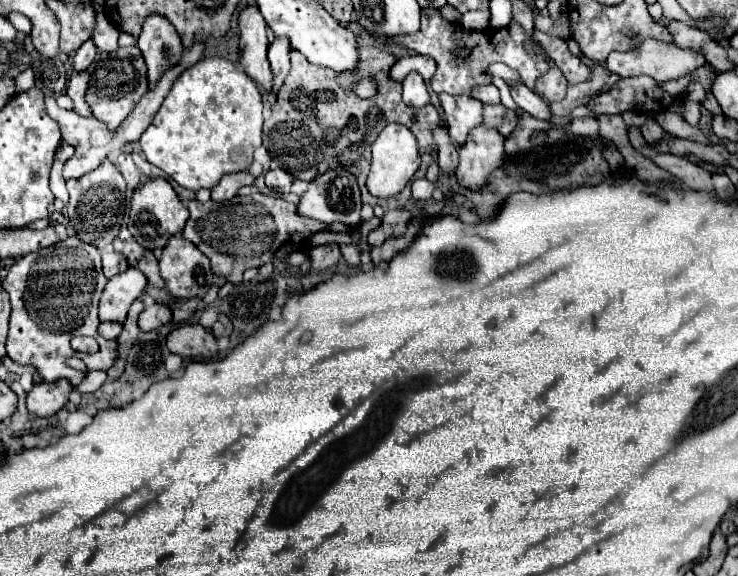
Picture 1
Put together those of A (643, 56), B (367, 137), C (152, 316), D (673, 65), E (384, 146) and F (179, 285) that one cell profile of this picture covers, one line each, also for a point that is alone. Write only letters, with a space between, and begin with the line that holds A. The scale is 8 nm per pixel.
A D
B
C
E
F

